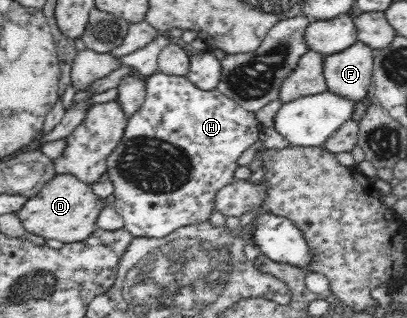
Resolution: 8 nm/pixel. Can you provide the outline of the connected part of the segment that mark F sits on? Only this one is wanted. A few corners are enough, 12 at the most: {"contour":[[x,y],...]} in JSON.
{"contour":[[360,41],[326,56],[326,90],[354,102],[371,94],[374,56]]}

